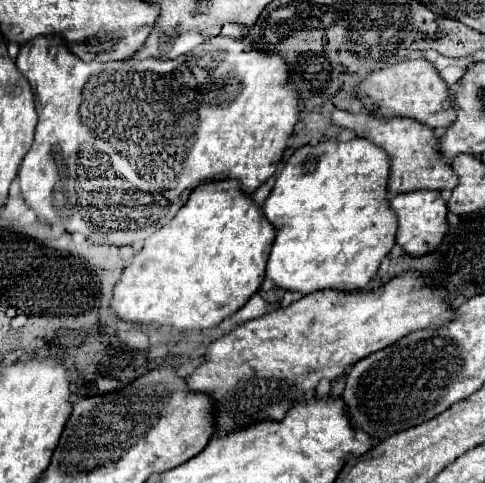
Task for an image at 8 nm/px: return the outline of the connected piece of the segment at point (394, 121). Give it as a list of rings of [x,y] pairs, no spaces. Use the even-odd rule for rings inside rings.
[[[335,111],[331,119],[335,125],[353,129],[359,137],[371,139],[375,145],[387,151],[387,155],[391,157],[391,179],[389,179],[391,195],[419,189],[451,191],[457,187],[457,175],[453,167],[445,163],[439,155],[439,137],[427,125],[409,117],[375,117],[369,113],[349,113],[349,111]]]

